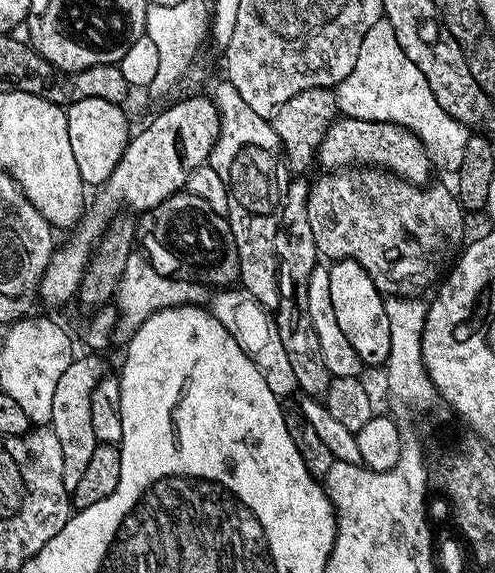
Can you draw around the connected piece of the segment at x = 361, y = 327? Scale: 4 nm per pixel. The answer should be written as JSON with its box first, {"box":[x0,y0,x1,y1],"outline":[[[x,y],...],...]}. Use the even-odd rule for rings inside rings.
{"box":[329,260,391,366],"outline":[[[337,260],[329,267],[329,298],[333,302],[333,314],[337,314],[337,326],[341,326],[345,338],[357,350],[357,358],[364,366],[371,364],[386,365],[391,349],[391,327],[389,326],[389,314],[385,303],[385,296],[382,296],[380,285],[369,278],[369,274],[358,264],[356,260]]]}

